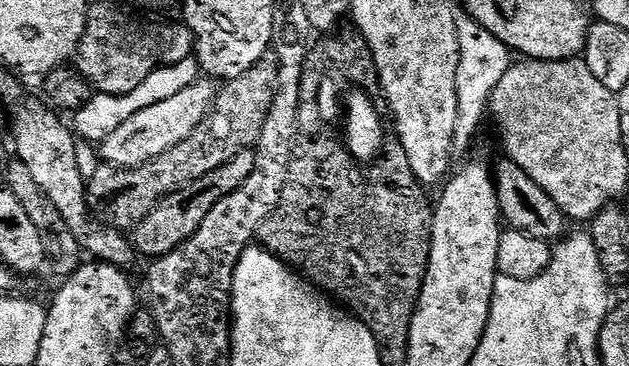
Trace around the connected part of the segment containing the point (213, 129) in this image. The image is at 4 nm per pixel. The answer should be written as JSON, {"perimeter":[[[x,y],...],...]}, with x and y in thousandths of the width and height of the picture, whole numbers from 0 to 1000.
{"perimeter":[[[428,142],[413,169],[402,175],[402,186],[396,197],[356,221],[351,243],[343,254],[329,320],[323,325],[323,336],[294,383],[288,383],[288,393],[269,404],[269,415],[237,437],[229,454],[215,454],[208,464],[197,464],[192,454],[153,451],[137,489],[138,538],[149,582],[153,587],[164,585],[157,587],[162,604],[180,620],[181,628],[213,631],[215,620],[231,601],[231,590],[237,590],[237,579],[243,579],[243,568],[250,568],[250,557],[256,546],[262,546],[283,519],[308,511],[313,492],[332,481],[332,470],[339,470],[345,459],[351,459],[351,448],[370,437],[370,426],[377,426],[377,415],[401,407],[421,350],[421,317],[428,317],[428,295],[434,284],[434,262],[437,260],[442,194],[444,178],[436,145]]]}

